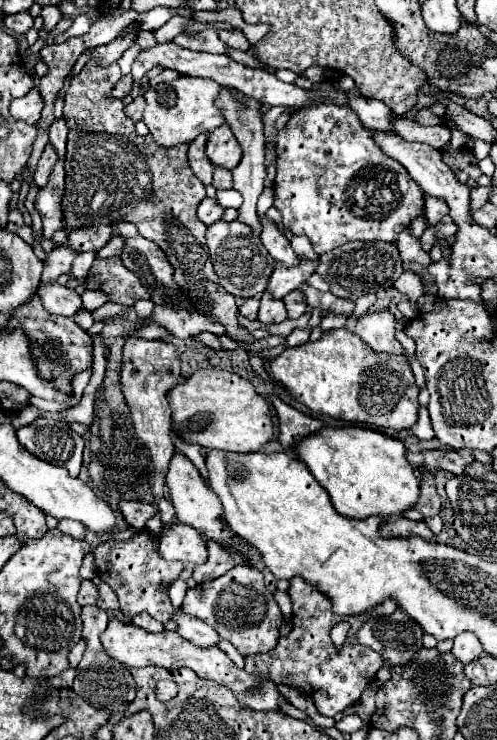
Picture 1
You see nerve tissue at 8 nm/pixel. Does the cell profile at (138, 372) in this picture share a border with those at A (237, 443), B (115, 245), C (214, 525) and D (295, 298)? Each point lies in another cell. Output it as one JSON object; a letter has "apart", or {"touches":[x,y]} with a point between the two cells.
{"A":{"touches":[170,407]},"B":"apart","C":{"touches":[169,462]},"D":"apart"}

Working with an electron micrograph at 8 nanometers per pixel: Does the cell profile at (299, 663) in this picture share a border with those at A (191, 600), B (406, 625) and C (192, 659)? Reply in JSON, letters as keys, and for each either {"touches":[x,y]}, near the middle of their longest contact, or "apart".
{"A":{"touches":[266,650]},"B":{"touches":[367,645]},"C":{"touches":[262,675]}}

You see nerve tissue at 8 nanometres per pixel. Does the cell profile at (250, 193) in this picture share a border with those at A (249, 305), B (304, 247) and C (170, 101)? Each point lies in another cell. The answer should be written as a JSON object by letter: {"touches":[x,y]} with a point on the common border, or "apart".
{"A":"apart","B":"apart","C":{"touches":[220,108]}}

